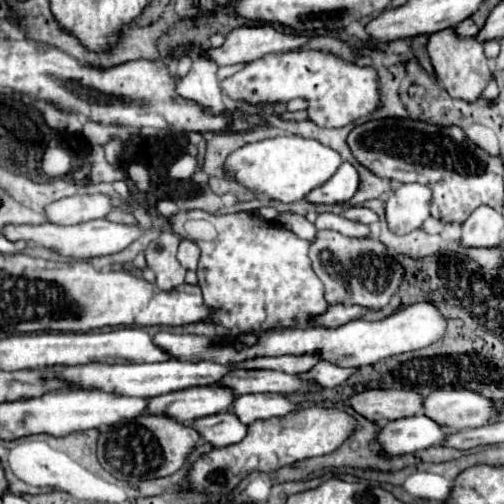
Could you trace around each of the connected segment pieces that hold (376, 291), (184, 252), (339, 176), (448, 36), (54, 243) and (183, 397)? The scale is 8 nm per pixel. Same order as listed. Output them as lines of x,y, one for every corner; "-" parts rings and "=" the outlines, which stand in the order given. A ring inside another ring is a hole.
317,231
315,241
309,245
309,259
315,275
325,285
325,299
329,303
357,303
369,309
383,309
399,289
405,273
403,265
387,253
387,247
379,239
353,239
337,231
=
183,239
181,245
179,245
179,261
185,269
197,269
197,261
199,261
199,247
189,241
189,239
=
343,163
337,173
321,185
319,189
313,189
305,199
311,203
347,203
359,189
359,173
351,163
=
443,29
429,35
427,53
431,57
435,75
439,83
447,89
447,93
455,99
475,101
481,97
487,81
491,79
491,69
487,57
483,53
483,43
475,37
459,37
455,29
=
95,219
95,221
79,223
79,225
73,225
73,227
59,227
59,225
53,225
53,223
45,223
45,225
37,225
37,227
31,227
31,225
7,225
1,231
11,241
25,239
25,241
39,243
43,247
53,247
61,255
67,255
67,257
91,259
91,257
101,257
101,255
111,255
111,253
123,251
125,247
129,247
133,241
137,241
141,237
143,227
141,225
119,225
119,223
111,223
107,219
=
209,385
193,387
171,395
159,395
149,399
147,411
153,415
169,415
183,423
193,423
195,419
209,417
215,413
225,413
233,409
233,403
239,395
231,387

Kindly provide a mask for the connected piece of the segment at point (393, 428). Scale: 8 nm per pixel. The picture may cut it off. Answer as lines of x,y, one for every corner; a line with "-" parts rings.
427,415
389,421
377,435
381,451
393,457
441,445
445,439
447,439
447,427
431,421

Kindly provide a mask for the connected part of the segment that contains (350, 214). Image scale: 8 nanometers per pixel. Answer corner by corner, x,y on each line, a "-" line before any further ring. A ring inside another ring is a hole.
347,207
347,209
343,211
343,217
351,219
351,221
365,223
365,225
379,221
377,213
375,213
375,211
371,211
371,209
367,209
367,207

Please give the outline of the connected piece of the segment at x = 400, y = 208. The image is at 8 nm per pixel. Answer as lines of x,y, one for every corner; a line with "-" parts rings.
405,183
397,187
393,197
385,203
389,229
397,235
419,229
429,217
431,197
431,187
421,183

